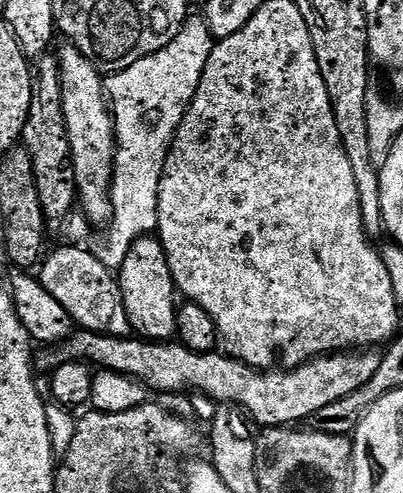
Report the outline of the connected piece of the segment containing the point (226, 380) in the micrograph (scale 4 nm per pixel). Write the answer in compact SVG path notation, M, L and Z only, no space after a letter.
M76 330L60 344L41 347L35 353L34 364L41 373L48 374L71 360L84 360L100 370L136 376L153 393L188 392L221 404L237 404L248 412L256 426L266 429L299 425L318 414L318 410L330 406L330 402L338 402L338 398L354 394L354 390L366 386L366 382L374 378L381 359L381 353L376 350L345 350L317 356L297 368L261 370L251 368L246 362L220 350L192 352L179 342L114 337Z

